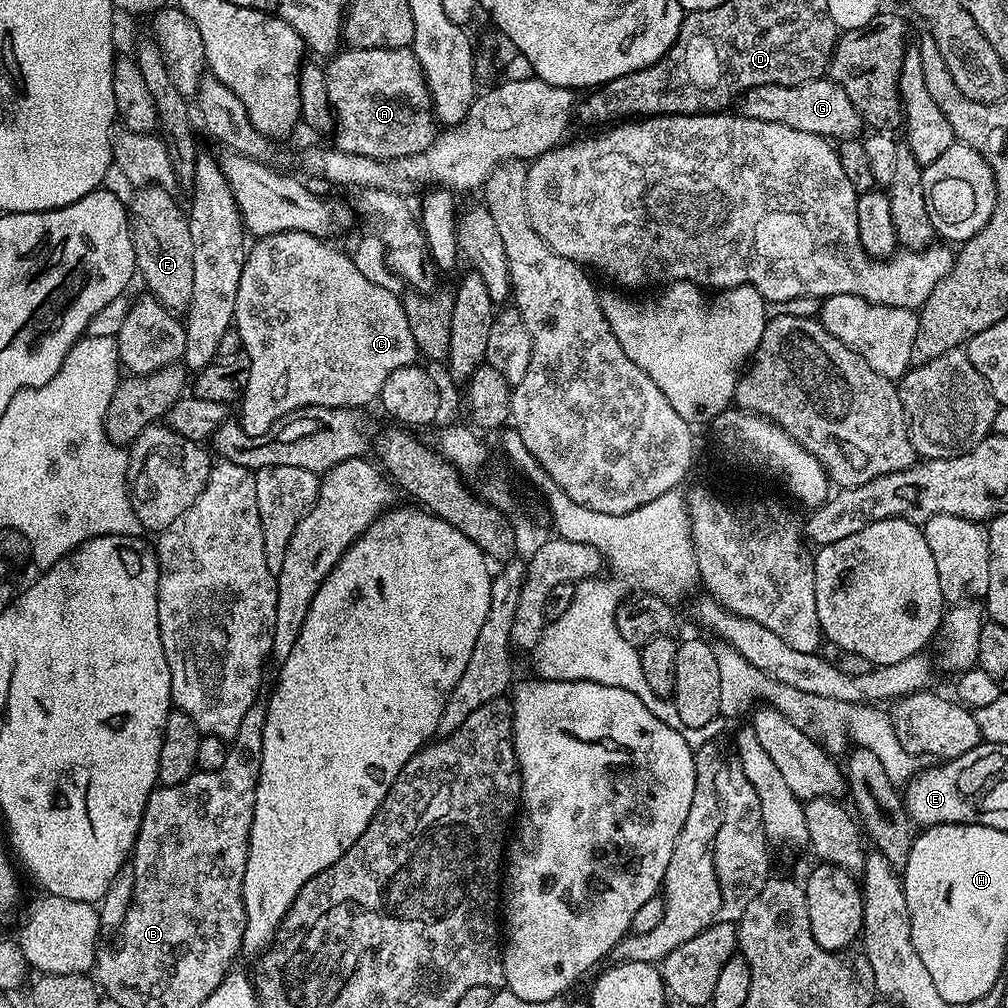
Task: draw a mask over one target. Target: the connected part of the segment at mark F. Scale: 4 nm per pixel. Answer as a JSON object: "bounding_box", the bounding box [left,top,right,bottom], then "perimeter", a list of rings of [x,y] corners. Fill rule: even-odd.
{"bounding_box":[130,184,194,314],"perimeter":[[[159,184],[137,187],[130,201],[130,227],[136,271],[148,287],[145,289],[169,312],[184,314],[190,306],[190,294],[194,294],[194,258],[185,209],[176,205],[172,195]]]}

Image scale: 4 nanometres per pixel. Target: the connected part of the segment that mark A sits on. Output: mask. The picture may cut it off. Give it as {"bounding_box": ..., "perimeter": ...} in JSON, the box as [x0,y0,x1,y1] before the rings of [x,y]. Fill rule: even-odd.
{"bounding_box":[324,48,438,160],"perimeter":[[[346,48],[331,57],[324,69],[328,103],[333,108],[336,123],[332,142],[338,150],[375,160],[393,160],[421,153],[433,144],[438,126],[432,110],[432,96],[421,64],[411,48]]]}

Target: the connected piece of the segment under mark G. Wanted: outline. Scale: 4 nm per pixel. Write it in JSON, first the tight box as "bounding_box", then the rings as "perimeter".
{"bounding_box":[738,78,862,142],"perimeter":[[[830,78],[802,82],[798,86],[758,86],[740,97],[738,112],[741,116],[758,118],[762,122],[778,122],[790,126],[790,130],[802,130],[832,142],[859,137],[862,129],[860,112],[854,102],[850,102],[846,90]]]}

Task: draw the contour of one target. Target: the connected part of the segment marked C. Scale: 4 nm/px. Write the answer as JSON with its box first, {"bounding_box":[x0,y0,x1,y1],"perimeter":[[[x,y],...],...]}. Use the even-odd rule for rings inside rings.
{"bounding_box":[234,231,418,436],"perimeter":[[[297,231],[278,232],[269,236],[261,236],[253,244],[256,245],[253,248],[251,245],[247,249],[244,258],[242,278],[238,282],[238,298],[234,302],[234,327],[241,335],[240,347],[243,355],[247,356],[250,362],[244,395],[238,401],[238,407],[240,407],[238,422],[248,436],[266,434],[266,430],[270,430],[273,422],[281,420],[286,414],[306,406],[363,409],[364,404],[370,403],[371,400],[373,402],[379,401],[382,386],[386,382],[386,378],[390,378],[390,374],[394,374],[394,370],[417,363],[418,353],[414,342],[414,334],[410,334],[410,322],[406,322],[401,297],[395,292],[383,289],[375,282],[370,282],[358,270],[347,251],[345,253],[339,252],[338,249],[331,248],[328,245],[331,243],[327,239],[311,236],[309,232]]]}

